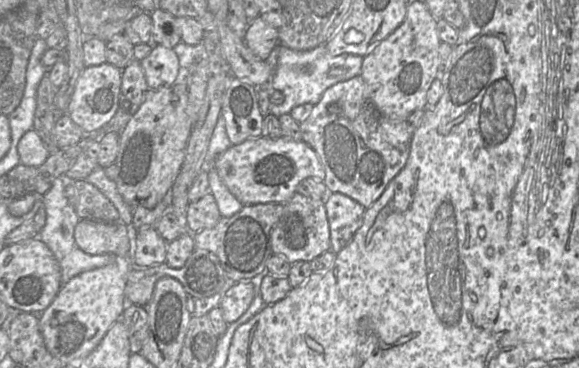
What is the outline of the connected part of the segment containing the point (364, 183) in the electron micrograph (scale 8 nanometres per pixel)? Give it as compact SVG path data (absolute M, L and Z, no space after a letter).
M360 75L326 89L320 100L312 106L308 117L299 125L302 140L313 148L324 167L324 183L328 190L348 196L365 209L380 198L388 184L405 167L409 158L413 132L405 120L389 118L376 108Z

